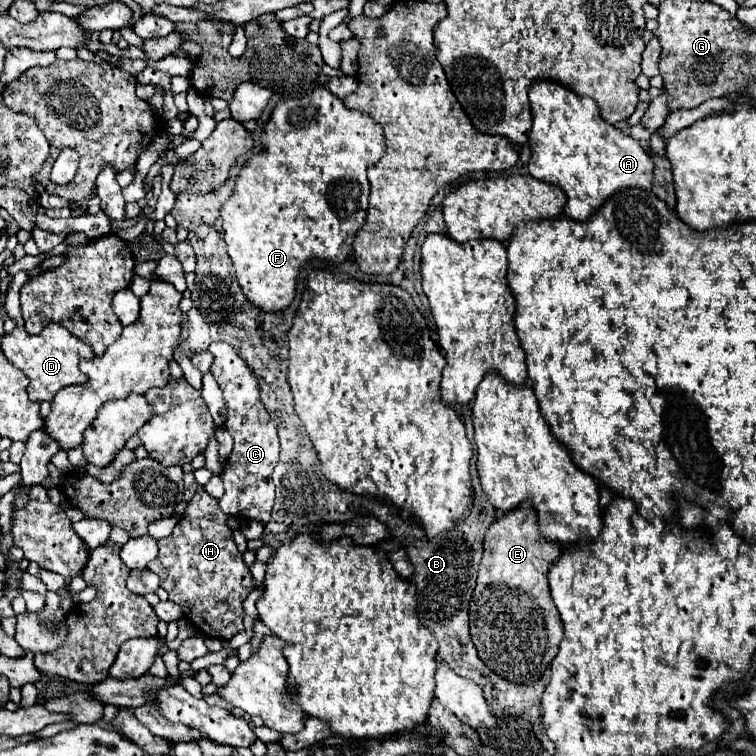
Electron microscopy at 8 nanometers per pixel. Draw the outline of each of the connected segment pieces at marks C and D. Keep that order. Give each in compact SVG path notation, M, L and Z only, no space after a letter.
M214 342L208 350L214 354L212 376L216 378L218 386L224 392L224 402L226 402L226 410L228 410L224 428L234 438L232 454L222 472L226 492L220 498L220 508L230 516L258 520L258 522L266 524L270 520L270 512L274 506L272 472L278 462L276 424L270 424L270 414L266 412L266 408L260 402L258 382L256 382L254 374L250 372L250 368L244 364L244 360L240 360L236 350L224 342Z
M48 324L40 334L26 334L24 326L16 326L10 334L4 334L2 350L10 364L22 370L30 380L28 396L32 402L52 402L58 390L72 384L84 384L86 376L80 372L78 360L94 356L94 350L84 344L84 340L72 336L58 324Z

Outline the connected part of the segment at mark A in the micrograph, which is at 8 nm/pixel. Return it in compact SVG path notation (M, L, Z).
M552 80L534 82L528 96L534 118L530 130L532 158L528 172L566 192L566 218L586 222L612 194L624 188L652 188L654 162L650 152L616 126L604 122L592 98L582 98Z

